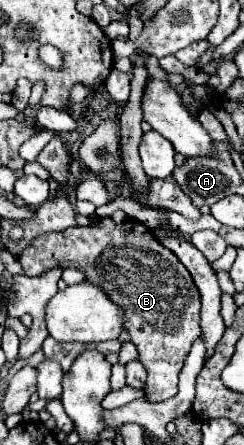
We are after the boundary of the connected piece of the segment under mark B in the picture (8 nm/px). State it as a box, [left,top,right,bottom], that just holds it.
[19,219,201,401]

